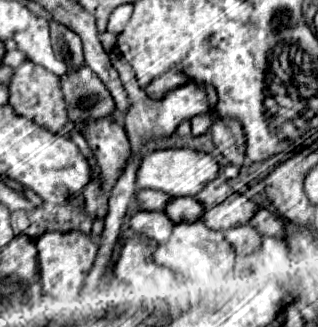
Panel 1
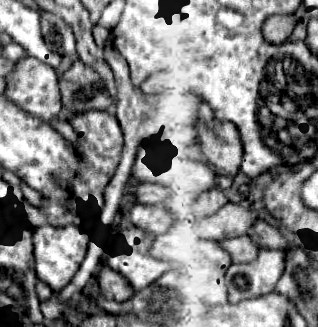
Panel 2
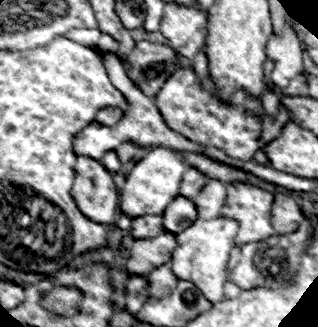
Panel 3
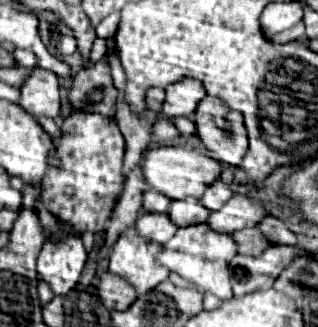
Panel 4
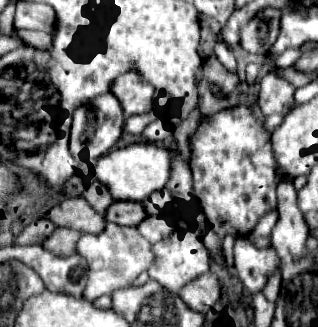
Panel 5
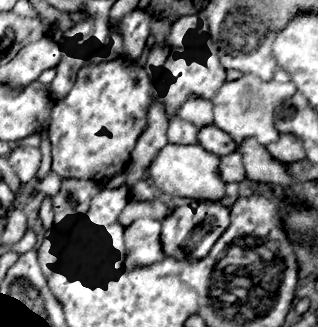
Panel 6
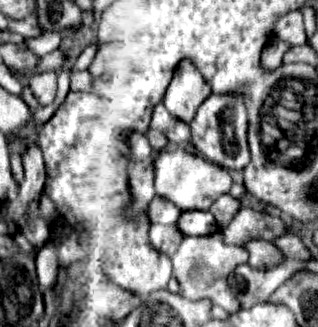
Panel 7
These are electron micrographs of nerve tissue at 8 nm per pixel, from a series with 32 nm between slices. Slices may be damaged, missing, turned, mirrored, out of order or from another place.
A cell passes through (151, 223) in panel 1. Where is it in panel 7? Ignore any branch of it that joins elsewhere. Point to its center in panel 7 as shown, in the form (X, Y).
(165, 240)

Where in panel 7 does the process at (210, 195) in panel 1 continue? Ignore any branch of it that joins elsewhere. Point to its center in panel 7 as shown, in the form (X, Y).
(224, 209)

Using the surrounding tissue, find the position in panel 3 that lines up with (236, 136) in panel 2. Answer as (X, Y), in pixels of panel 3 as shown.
(81, 200)

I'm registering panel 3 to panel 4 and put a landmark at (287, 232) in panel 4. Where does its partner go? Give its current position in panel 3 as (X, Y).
(128, 306)

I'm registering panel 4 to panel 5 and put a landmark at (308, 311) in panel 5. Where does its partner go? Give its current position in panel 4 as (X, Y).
(9, 311)

